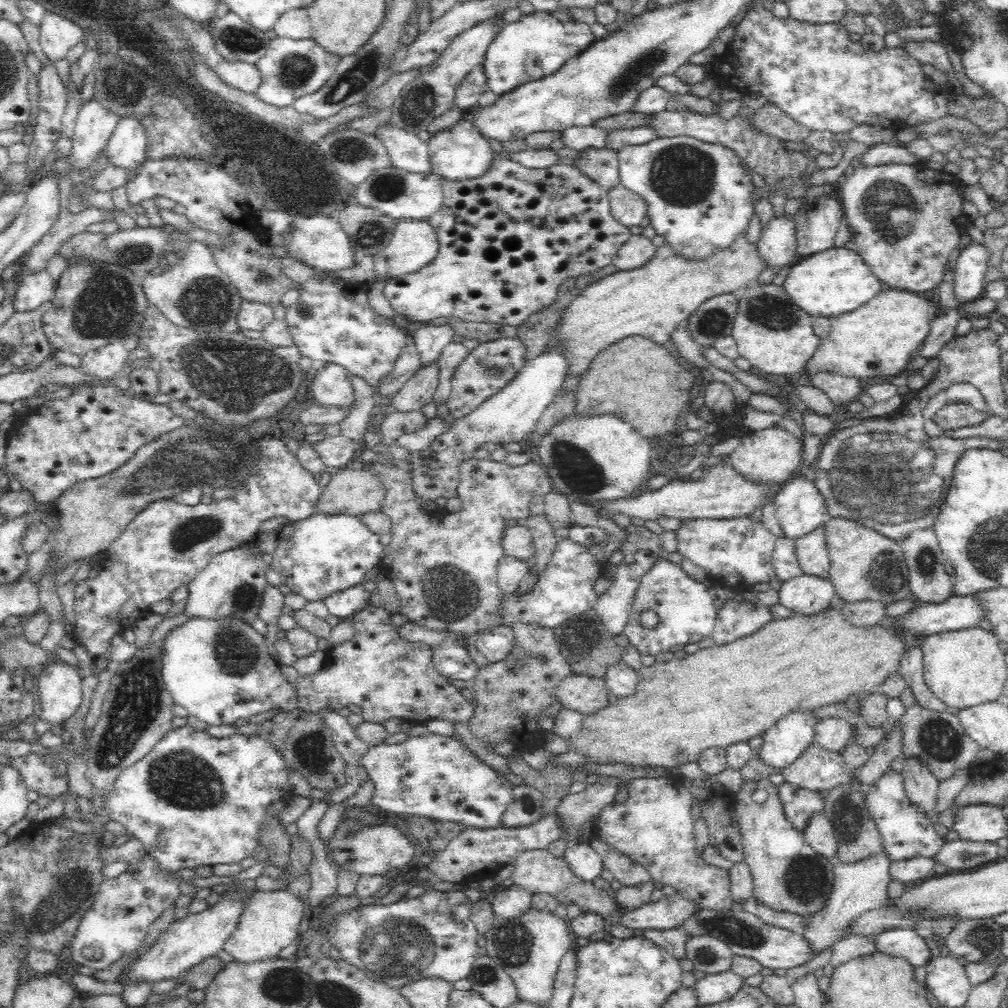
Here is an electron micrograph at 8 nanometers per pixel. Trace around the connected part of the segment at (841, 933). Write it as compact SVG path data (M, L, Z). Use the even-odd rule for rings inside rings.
M884 850L860 859L858 862L834 862L834 882L828 900L824 908L813 913L809 923L800 930L804 938L810 939L816 955L825 948L833 946L836 940L842 940L844 936L848 936L850 934L848 928L860 914L882 908L889 898L887 886L891 881L890 866L891 859Z

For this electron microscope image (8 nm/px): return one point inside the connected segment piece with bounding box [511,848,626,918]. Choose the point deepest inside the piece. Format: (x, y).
(538, 871)

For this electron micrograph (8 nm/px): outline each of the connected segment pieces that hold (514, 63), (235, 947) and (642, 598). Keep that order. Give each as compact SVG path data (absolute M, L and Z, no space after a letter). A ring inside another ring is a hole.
M560 8L554 12L535 10L522 14L516 22L504 22L487 48L483 62L488 89L500 96L528 81L555 73L567 60L584 52L594 41L596 38L590 31L590 25L573 20Z
M288 887L284 890L257 891L244 906L236 928L223 944L223 950L238 962L278 959L282 948L295 943L304 906L306 901L293 895Z
M661 558L641 578L623 633L640 654L651 654L656 657L676 644L687 645L710 637L716 617L717 609L714 607L712 588L691 578L681 565ZM645 610L654 610L658 614L659 622L656 627L645 629L640 623L640 613Z

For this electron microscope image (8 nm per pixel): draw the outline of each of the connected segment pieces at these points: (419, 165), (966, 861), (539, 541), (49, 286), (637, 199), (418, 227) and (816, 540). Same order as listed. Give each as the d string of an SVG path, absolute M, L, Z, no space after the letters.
M387 122L378 126L375 135L387 148L392 166L414 173L431 172L428 143L422 141L416 133L394 127Z
M962 839L946 841L933 859L947 866L949 872L963 872L982 866L986 862L988 864L996 861L998 848L996 842L974 842Z
M544 513L526 516L524 526L531 531L535 545L535 553L526 560L527 567L529 571L535 570L539 574L553 555L557 543L554 537L556 526L547 519Z
M45 270L24 272L17 278L17 285L11 296L11 304L18 312L34 310L47 300L55 298L56 282Z
M622 185L610 189L608 196L612 217L623 226L639 226L647 215L648 205L642 196L636 195Z
M400 219L394 227L391 242L384 247L374 260L374 271L377 279L398 277L402 274L411 274L428 266L439 254L439 243L436 232L428 221L419 219Z
M826 523L816 526L816 530L795 538L795 553L804 574L828 579L830 570L827 549Z

